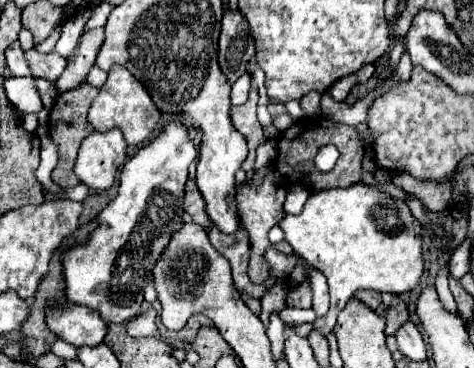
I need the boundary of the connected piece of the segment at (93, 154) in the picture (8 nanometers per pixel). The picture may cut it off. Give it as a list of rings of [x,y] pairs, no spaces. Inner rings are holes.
[[[108,130],[106,134],[92,132],[82,140],[74,174],[82,184],[94,190],[106,190],[114,184],[116,172],[126,162],[126,142],[122,132]]]

